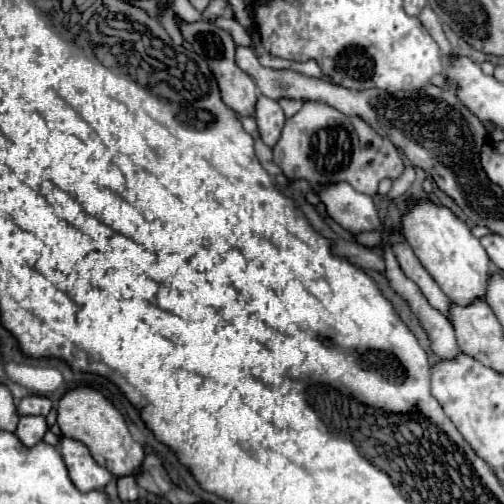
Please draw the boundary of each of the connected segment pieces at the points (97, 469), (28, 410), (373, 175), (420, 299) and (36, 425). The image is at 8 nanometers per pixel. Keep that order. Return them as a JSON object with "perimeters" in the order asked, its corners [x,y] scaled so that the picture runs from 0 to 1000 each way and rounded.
{"perimeters":[[[[123,871],[119,879],[119,899],[123,911],[135,927],[135,942],[143,950],[143,958],[163,974],[194,974],[206,970],[210,958],[222,950],[214,931],[202,931],[183,907],[179,895],[171,891],[171,883],[163,883],[151,871]]],[[[56,784],[36,796],[40,823],[95,823],[99,812],[103,812],[103,796],[83,784]]],[[[603,204],[599,216],[563,248],[556,280],[544,288],[544,323],[575,355],[607,355],[615,367],[694,363],[706,379],[726,387],[750,383],[750,363],[762,351],[794,351],[802,323],[790,296],[766,272],[742,264],[714,232],[687,232],[655,208]]],[[[714,462],[714,466],[706,466],[706,474],[710,474],[714,482],[722,482],[722,486],[758,486],[758,490],[762,490],[766,554],[774,558],[778,573],[782,573],[786,581],[794,581],[794,585],[806,593],[806,601],[813,605],[813,613],[817,613],[817,621],[825,625],[825,633],[829,633],[833,649],[845,657],[845,665],[849,665],[849,673],[853,673],[853,692],[857,692],[857,696],[861,696],[873,712],[905,708],[905,704],[913,700],[913,692],[909,692],[909,685],[905,685],[905,677],[901,677],[901,653],[897,653],[893,637],[881,629],[881,621],[873,621],[869,613],[861,613],[861,609],[845,597],[845,589],[841,589],[841,585],[837,585],[837,577],[829,573],[829,565],[825,565],[817,554],[810,554],[810,550],[802,546],[802,538],[798,538],[798,534],[794,534],[794,526],[790,526],[790,514],[786,514],[782,498],[778,498],[778,494],[762,482],[758,466],[754,466],[754,462]]],[[[40,827],[32,863],[52,887],[67,887],[71,879],[83,875],[95,843],[87,827]]]]}

